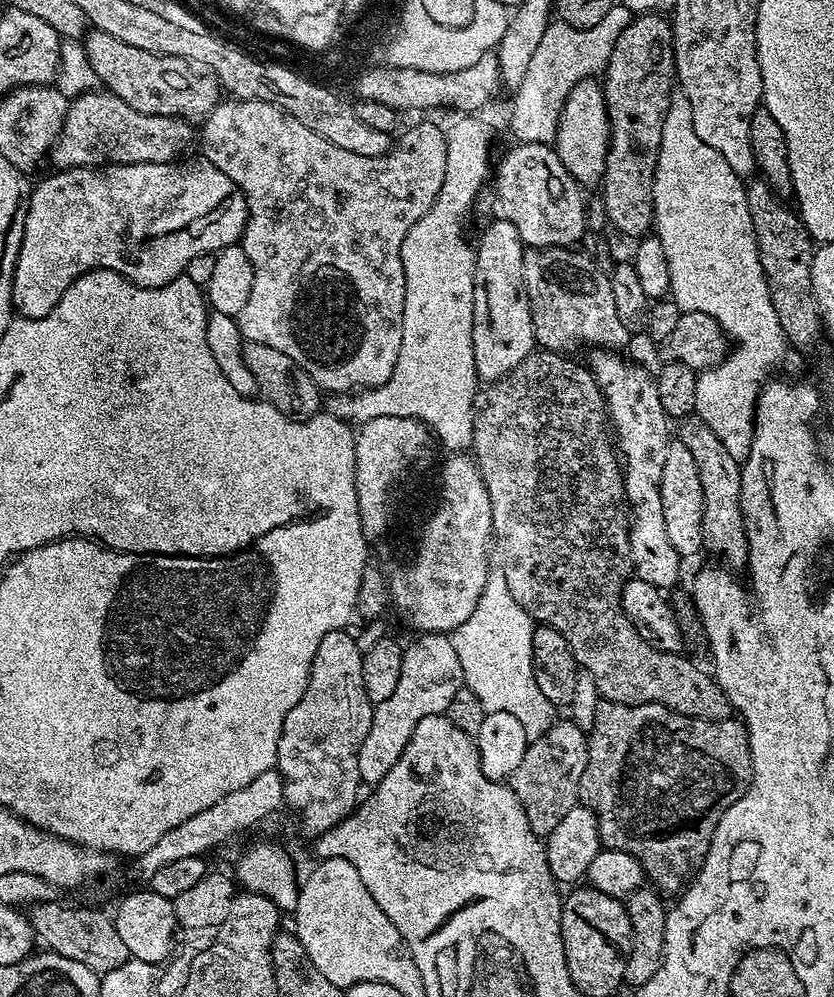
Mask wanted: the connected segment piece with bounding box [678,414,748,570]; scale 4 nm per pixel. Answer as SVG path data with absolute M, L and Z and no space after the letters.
M693 414L683 417L679 421L680 432L678 439L698 466L698 478L702 481L702 534L704 535L704 548L712 556L717 556L717 561L723 562L729 569L743 569L748 562L748 539L744 529L744 515L740 509L740 481L741 461L730 458L726 446L715 437L710 426L702 422L699 416Z

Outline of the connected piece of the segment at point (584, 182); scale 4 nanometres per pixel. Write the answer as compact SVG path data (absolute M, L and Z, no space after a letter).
M595 79L583 80L570 90L566 98L554 141L558 158L562 158L562 166L566 166L569 176L574 177L581 186L599 185L603 181L609 139L608 107L604 101L603 87Z

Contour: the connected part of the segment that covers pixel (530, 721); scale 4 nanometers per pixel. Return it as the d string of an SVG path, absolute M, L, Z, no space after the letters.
M492 574L489 575L486 586L478 598L478 606L474 606L470 618L466 618L450 636L454 651L458 654L458 662L462 662L465 685L472 691L474 698L482 702L485 712L514 714L514 718L522 722L522 730L528 738L543 736L544 731L554 722L554 706L542 694L542 690L538 690L538 682L534 682L533 627L534 622L526 614L526 610L522 610L522 606L514 602L514 594L510 594L510 589L506 587L506 578Z

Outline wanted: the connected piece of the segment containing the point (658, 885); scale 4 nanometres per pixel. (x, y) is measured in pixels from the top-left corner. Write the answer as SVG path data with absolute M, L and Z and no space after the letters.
M601 698L598 702L598 710L594 710L594 726L591 732L587 733L587 738L588 761L586 762L586 770L582 770L582 782L578 782L578 800L583 807L589 808L594 814L594 818L598 822L601 845L610 850L622 850L633 856L642 866L647 883L657 893L683 893L704 864L706 854L710 850L710 842L714 838L714 830L718 826L722 814L726 814L726 810L730 810L730 806L734 806L734 802L738 802L738 798L742 798L742 794L746 794L746 790L752 781L752 759L750 758L748 729L739 719L735 720L735 718L695 720L689 716L678 714L661 704L623 704L622 702L610 702Z

